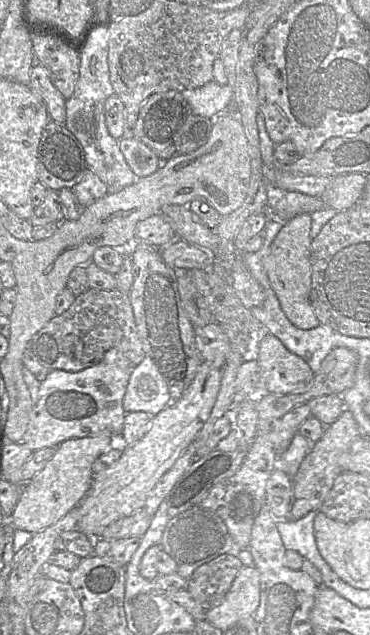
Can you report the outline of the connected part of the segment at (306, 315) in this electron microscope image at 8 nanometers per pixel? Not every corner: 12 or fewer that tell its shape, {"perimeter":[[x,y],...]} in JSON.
{"perimeter":[[311,215],[286,221],[263,266],[283,313],[309,330]]}

